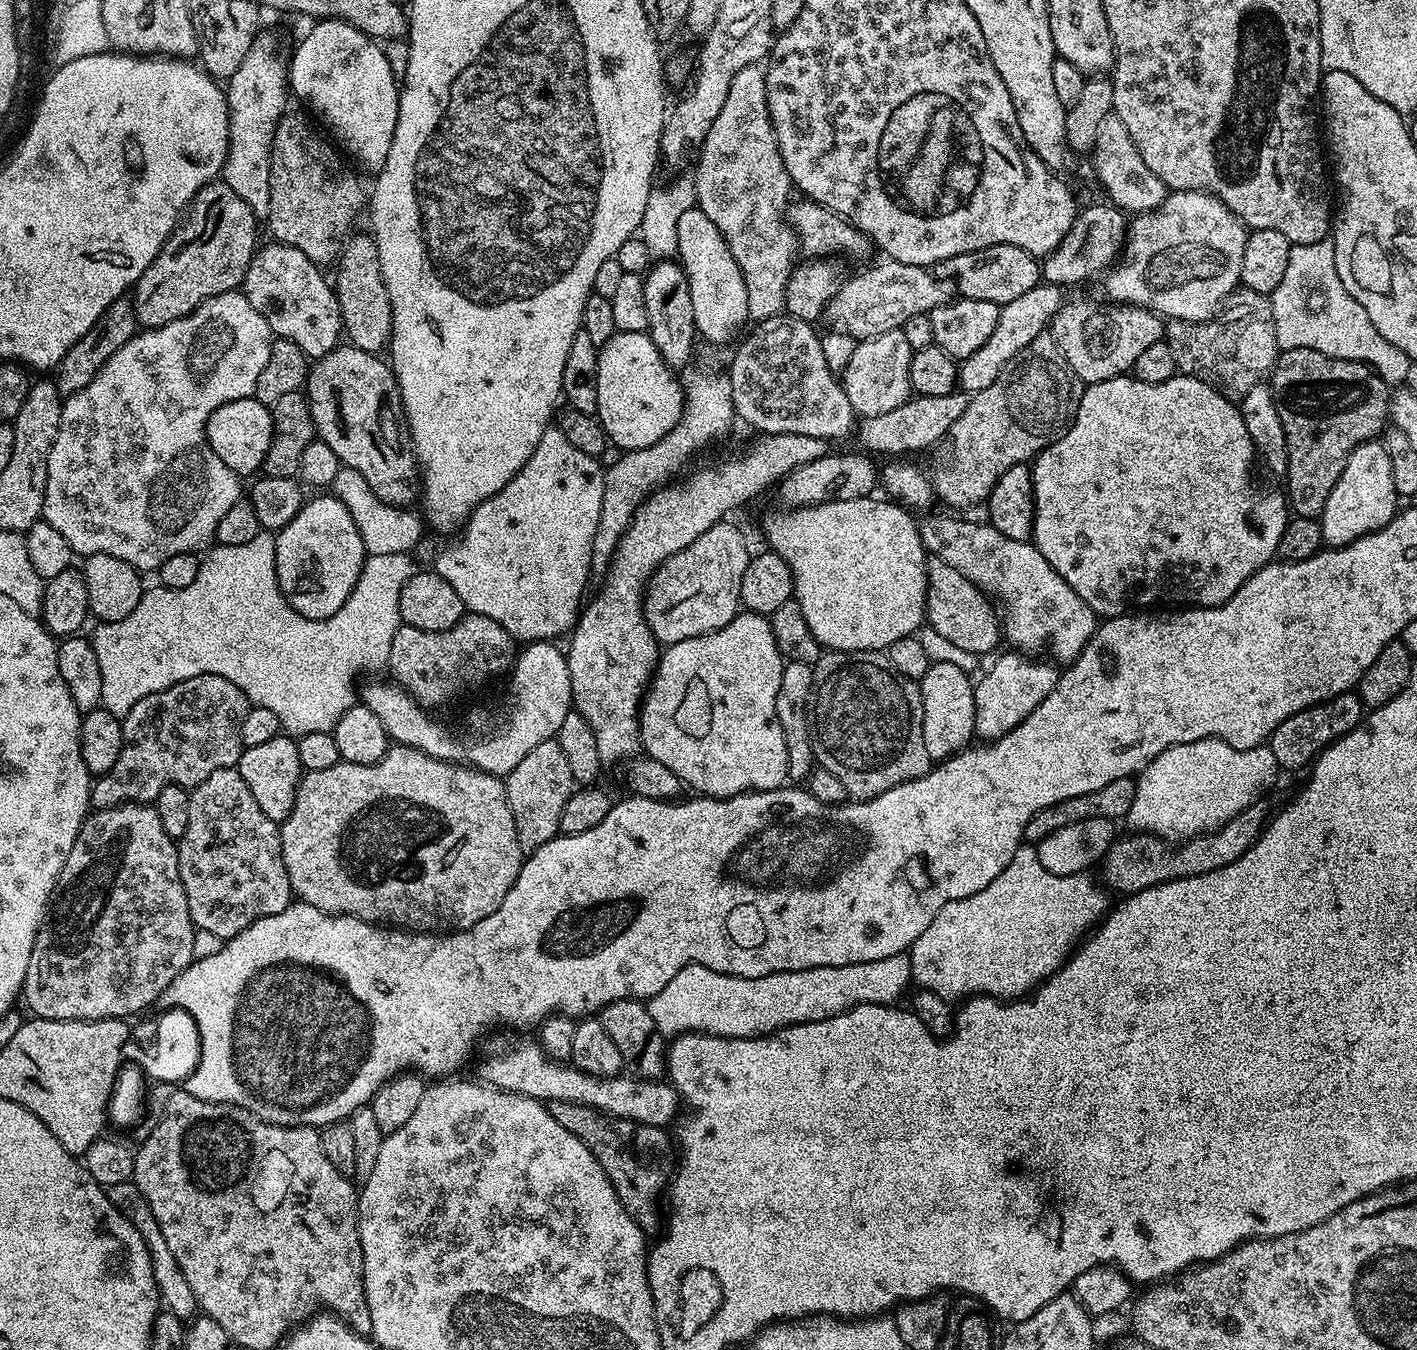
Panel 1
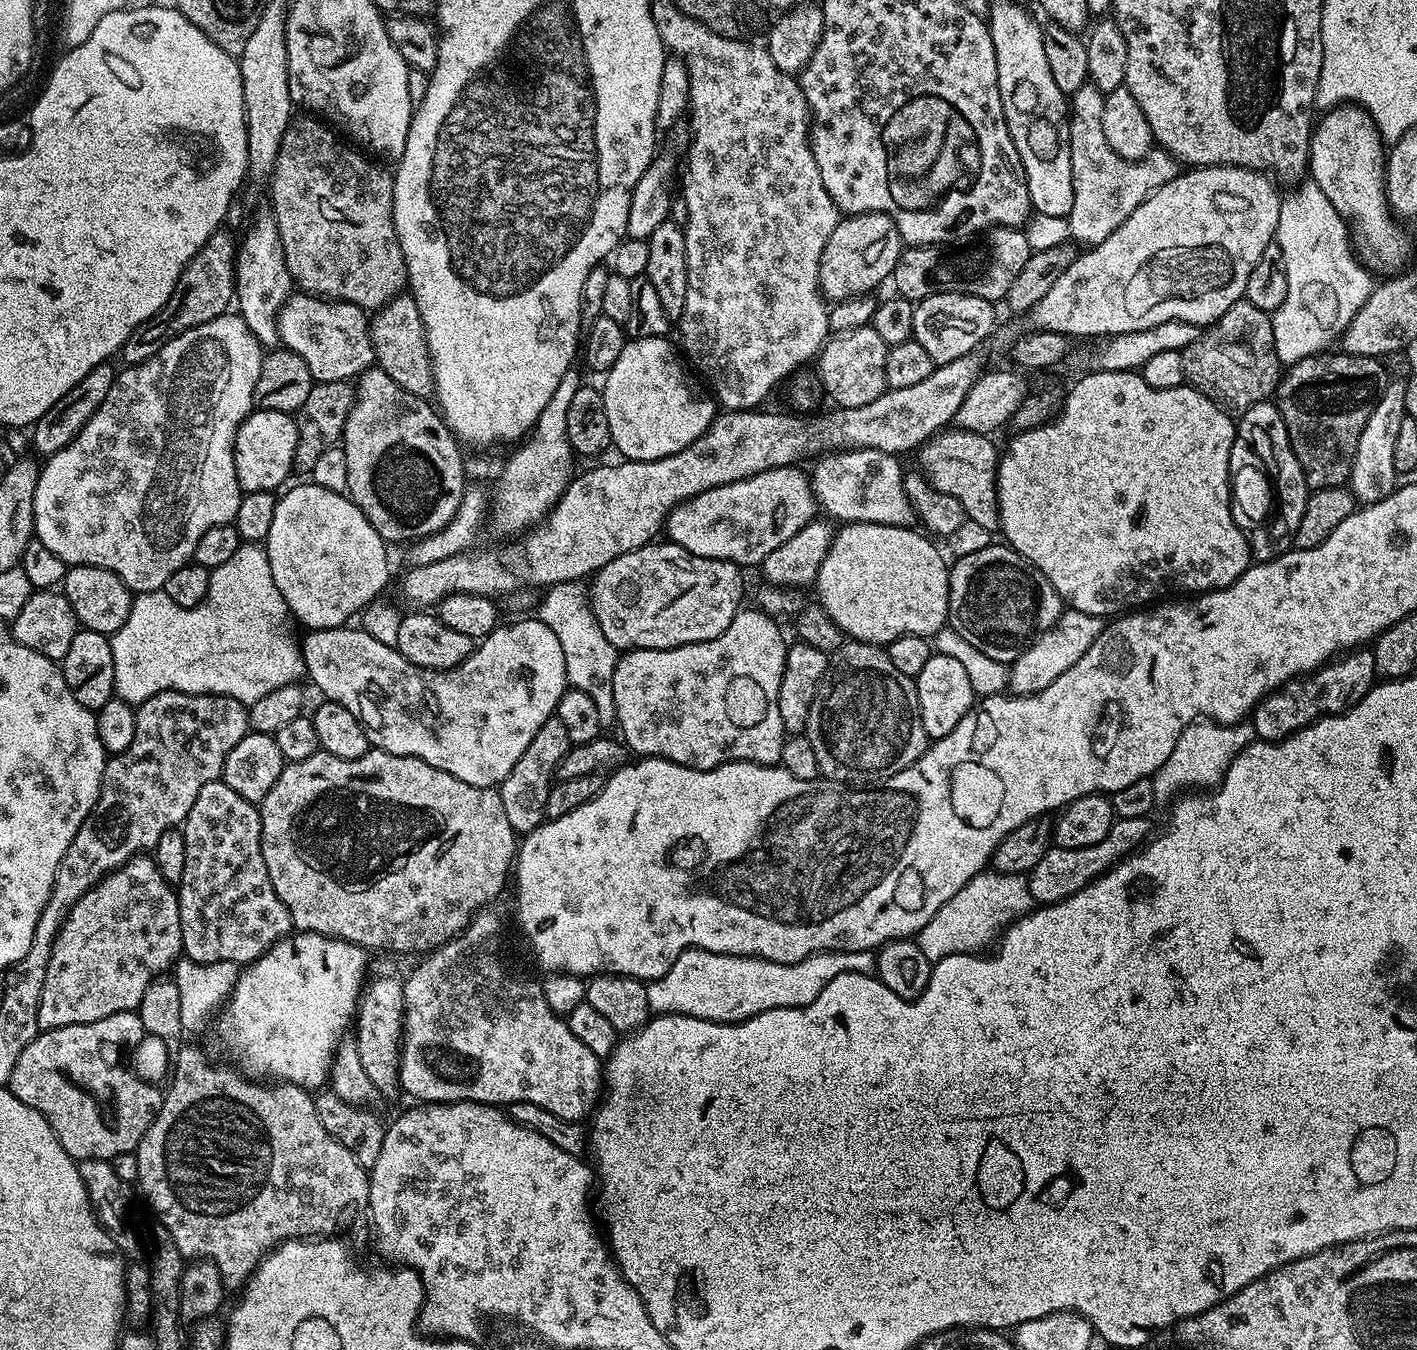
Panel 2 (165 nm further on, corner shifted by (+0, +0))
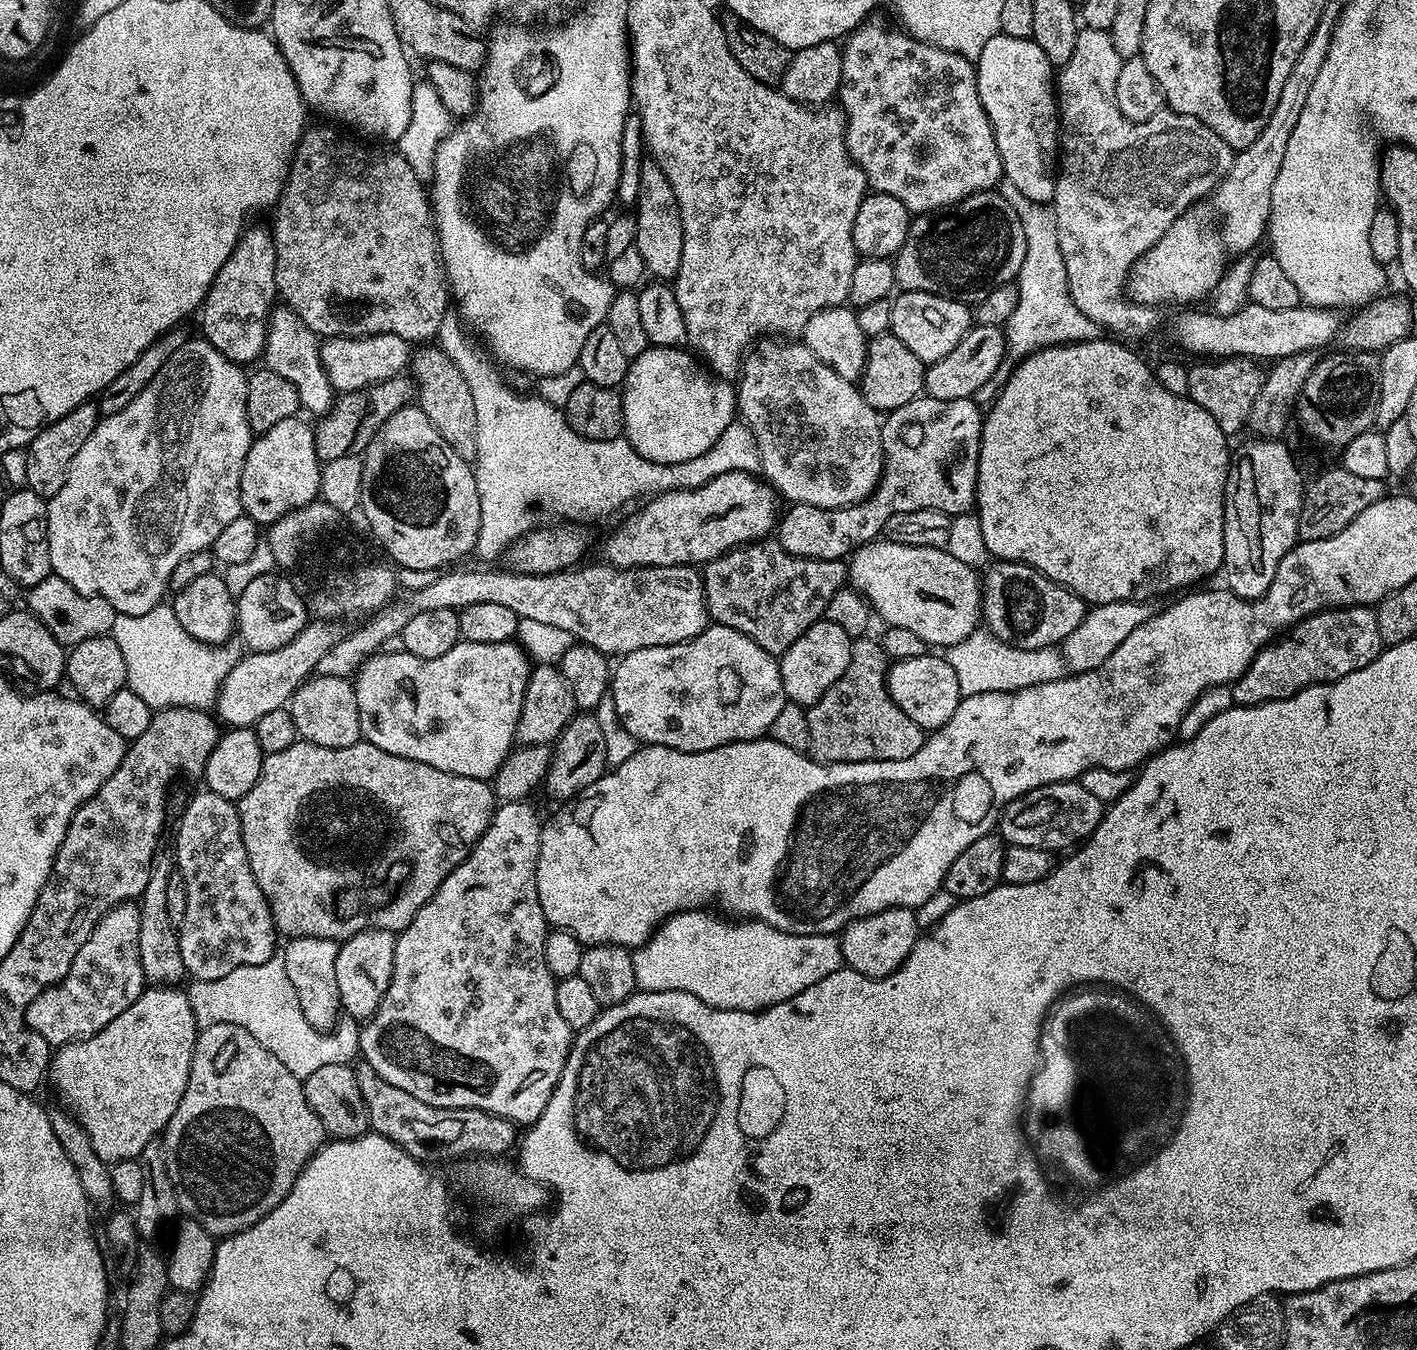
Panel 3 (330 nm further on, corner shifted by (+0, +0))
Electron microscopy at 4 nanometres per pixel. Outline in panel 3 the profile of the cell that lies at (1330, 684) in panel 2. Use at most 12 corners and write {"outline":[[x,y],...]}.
{"outline":[[1375,607],[1328,608],[1266,645],[1231,685],[1249,708],[1370,666]]}

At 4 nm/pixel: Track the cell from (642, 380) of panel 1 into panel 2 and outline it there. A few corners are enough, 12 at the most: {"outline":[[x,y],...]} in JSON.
{"outline":[[662,336],[603,373],[612,448],[657,460],[718,415]]}

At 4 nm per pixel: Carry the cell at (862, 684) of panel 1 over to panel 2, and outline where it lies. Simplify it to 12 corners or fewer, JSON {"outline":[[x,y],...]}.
{"outline":[[881,645],[831,653],[806,734],[821,777],[928,749],[915,679]]}

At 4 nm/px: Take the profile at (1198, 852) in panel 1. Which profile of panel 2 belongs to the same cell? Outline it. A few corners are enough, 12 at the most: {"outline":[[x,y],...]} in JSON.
{"outline":[[1145,818],[1113,819],[1094,846],[1049,846],[1027,873],[1037,905],[1058,904],[1149,839]]}

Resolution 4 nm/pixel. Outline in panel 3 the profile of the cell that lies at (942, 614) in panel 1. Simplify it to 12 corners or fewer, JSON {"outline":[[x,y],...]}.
{"outline":[[1016,560],[982,572],[982,624],[1012,648],[1056,648],[1086,602]]}

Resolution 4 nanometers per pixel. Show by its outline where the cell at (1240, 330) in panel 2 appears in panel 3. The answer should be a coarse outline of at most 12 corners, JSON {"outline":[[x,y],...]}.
{"outline":[[1246,356],[1189,367],[1188,399],[1224,435],[1248,428],[1265,373]]}

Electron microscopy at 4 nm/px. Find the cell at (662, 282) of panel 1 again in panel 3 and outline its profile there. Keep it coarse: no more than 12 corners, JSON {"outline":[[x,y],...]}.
{"outline":[[645,159],[634,205],[645,273],[675,281],[682,214],[670,178]]}

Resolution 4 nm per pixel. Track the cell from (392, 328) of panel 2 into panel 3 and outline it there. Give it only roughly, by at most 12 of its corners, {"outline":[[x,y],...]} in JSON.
{"outline":[[438,346],[410,356],[418,406],[472,462],[478,413],[462,370]]}

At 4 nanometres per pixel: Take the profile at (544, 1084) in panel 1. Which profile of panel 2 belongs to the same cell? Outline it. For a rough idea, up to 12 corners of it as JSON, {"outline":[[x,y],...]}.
{"outline":[[481,910],[404,980],[400,1088],[583,1121],[602,1060]]}

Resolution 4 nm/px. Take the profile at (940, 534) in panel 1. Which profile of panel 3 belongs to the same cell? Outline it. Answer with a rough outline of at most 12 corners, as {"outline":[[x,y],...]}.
{"outline":[[804,343],[742,361],[738,416],[792,504],[845,508],[884,469],[881,417]]}

